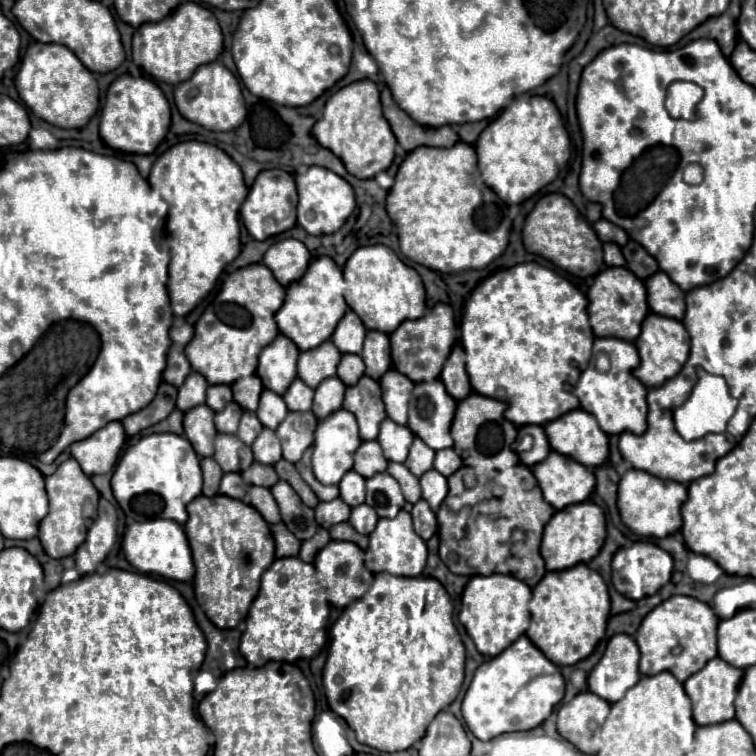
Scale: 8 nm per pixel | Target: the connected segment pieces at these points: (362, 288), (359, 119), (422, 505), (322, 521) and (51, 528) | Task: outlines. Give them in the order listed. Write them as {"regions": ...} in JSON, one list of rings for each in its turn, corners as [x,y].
{"regions":[[[[370,245],[356,249],[346,265],[340,267],[342,277],[346,281],[344,301],[348,310],[358,313],[366,329],[378,329],[380,333],[394,333],[398,325],[406,319],[418,319],[424,315],[424,285],[420,275],[404,265],[398,255],[386,245]]],[[[368,79],[342,87],[326,101],[324,115],[314,125],[314,137],[324,149],[330,149],[338,159],[342,159],[346,171],[358,179],[372,179],[376,173],[386,171],[394,161],[396,137],[382,115],[376,83]]],[[[420,499],[414,509],[412,509],[412,519],[414,519],[414,531],[424,539],[428,541],[436,531],[438,531],[438,521],[436,521],[436,515],[434,511],[430,509],[430,505]]],[[[342,499],[316,505],[316,521],[324,529],[330,529],[332,525],[338,525],[342,521],[348,521],[348,517],[350,517],[350,507]]],[[[68,459],[64,461],[54,475],[46,477],[46,491],[50,497],[50,511],[48,515],[42,519],[40,523],[40,543],[46,551],[46,555],[50,555],[52,559],[62,559],[68,555],[74,555],[78,545],[82,545],[82,541],[86,541],[86,533],[88,533],[88,523],[84,517],[84,505],[92,503],[98,505],[98,491],[92,485],[90,477],[84,475],[84,471],[80,469],[80,465],[76,463],[76,459]]]]}

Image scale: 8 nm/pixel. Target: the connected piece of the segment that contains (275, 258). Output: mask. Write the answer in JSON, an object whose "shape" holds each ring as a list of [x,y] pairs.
{"shape":[[[284,239],[266,251],[264,265],[274,273],[276,281],[286,287],[306,273],[306,265],[310,265],[310,253],[302,241]]]}

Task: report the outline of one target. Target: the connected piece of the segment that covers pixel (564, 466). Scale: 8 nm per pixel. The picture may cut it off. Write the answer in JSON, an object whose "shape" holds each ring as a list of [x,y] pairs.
{"shape":[[[550,453],[546,461],[532,467],[532,473],[546,497],[546,501],[556,509],[564,509],[572,503],[586,501],[596,485],[594,473],[560,453]]]}

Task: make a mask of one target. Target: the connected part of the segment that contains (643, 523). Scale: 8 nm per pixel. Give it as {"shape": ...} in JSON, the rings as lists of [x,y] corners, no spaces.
{"shape":[[[628,469],[622,475],[622,481],[618,483],[618,511],[622,523],[636,535],[640,537],[666,537],[682,527],[682,517],[680,517],[680,507],[688,497],[688,489],[682,483],[676,481],[664,481],[658,479],[646,471],[638,469]]]}

